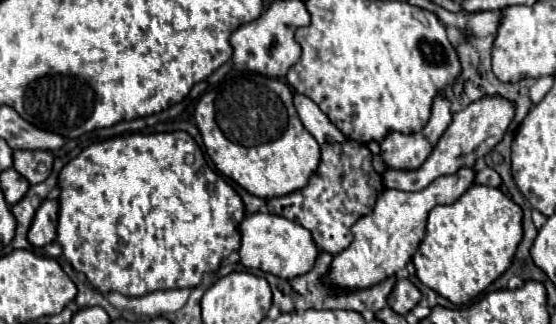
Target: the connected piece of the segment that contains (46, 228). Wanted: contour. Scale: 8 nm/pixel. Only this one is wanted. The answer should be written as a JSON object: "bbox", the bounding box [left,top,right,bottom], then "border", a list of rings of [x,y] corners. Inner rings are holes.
{"bbox":[28,200,58,246],"border":[[[44,200],[38,208],[32,228],[28,232],[28,240],[32,246],[46,246],[56,240],[56,224],[58,224],[58,200]]]}

